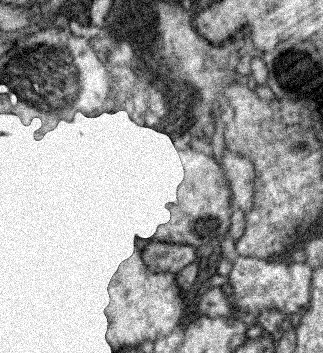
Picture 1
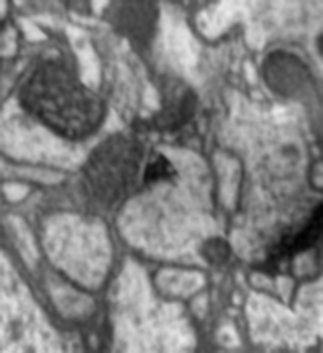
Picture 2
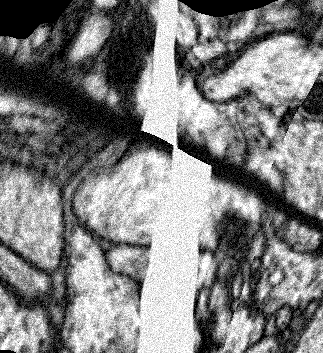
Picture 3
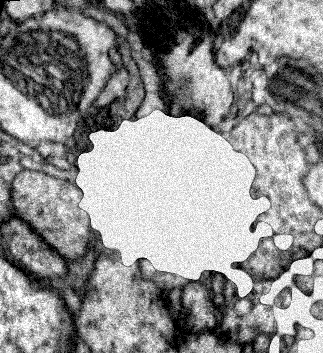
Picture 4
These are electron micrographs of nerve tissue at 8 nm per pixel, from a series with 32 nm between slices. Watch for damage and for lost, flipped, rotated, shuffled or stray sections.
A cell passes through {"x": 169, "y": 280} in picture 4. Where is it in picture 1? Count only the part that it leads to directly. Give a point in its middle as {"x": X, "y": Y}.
{"x": 164, "y": 258}

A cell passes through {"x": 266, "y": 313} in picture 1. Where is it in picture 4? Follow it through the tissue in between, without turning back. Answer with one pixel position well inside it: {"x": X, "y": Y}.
{"x": 262, "y": 343}

